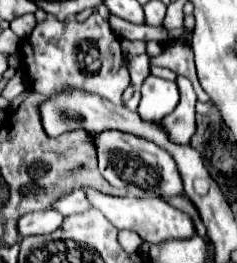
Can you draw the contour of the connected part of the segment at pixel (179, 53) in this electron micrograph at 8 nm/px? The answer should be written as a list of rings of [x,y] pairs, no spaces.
[[[173,40],[173,42],[161,42],[163,50],[157,58],[151,58],[151,66],[165,66],[173,70],[179,76],[185,76],[191,80],[197,99],[203,103],[209,102],[207,92],[203,90],[197,74],[195,74],[195,62],[193,62],[193,50],[187,42]]]

